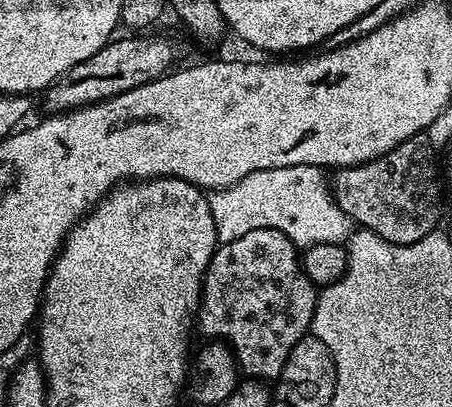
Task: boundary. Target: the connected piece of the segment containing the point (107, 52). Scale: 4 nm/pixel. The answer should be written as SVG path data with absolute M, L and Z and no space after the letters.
M128 36L108 43L90 60L82 60L82 64L74 64L70 72L66 72L60 79L49 86L43 95L44 102L49 106L49 111L63 112L76 110L80 106L89 106L107 98L118 96L122 92L130 92L155 78L173 69L172 61L176 58L176 50L164 38L144 38L148 36Z

